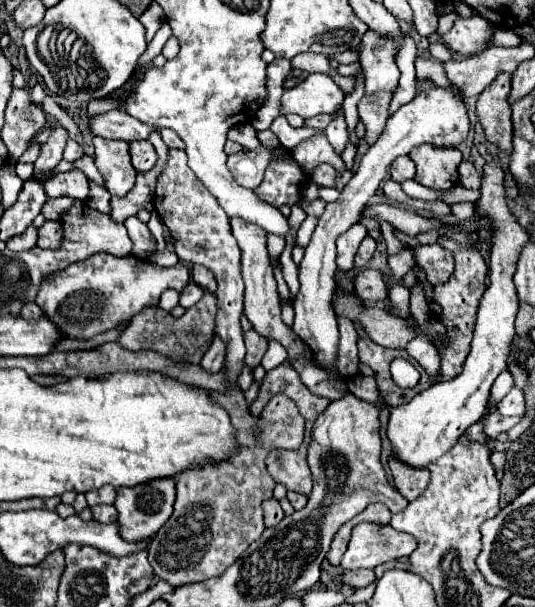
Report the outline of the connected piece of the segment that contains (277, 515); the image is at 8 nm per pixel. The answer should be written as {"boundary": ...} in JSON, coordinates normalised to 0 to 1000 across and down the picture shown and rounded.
{"boundary":[[[516,822],[493,825],[490,839],[493,839],[493,865],[497,868],[520,865],[527,858],[527,852],[531,852],[531,842],[527,842],[527,835],[523,835],[523,829]]]}

